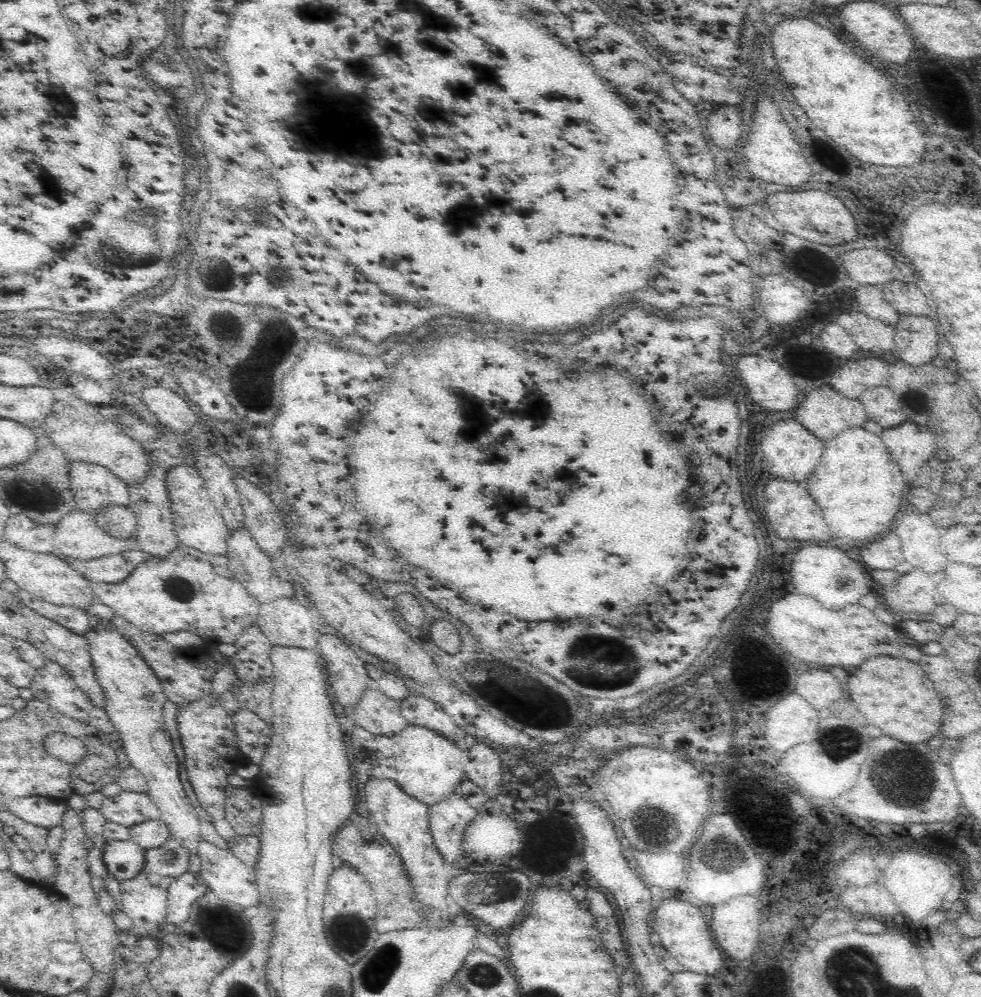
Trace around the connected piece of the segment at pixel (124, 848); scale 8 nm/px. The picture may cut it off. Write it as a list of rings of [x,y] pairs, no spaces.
[[[132,839],[107,842],[103,850],[107,871],[120,881],[132,880],[145,866],[146,851]]]

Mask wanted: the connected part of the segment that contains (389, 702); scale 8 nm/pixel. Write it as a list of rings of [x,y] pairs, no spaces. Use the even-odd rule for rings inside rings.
[[[371,686],[364,691],[359,703],[347,715],[347,726],[360,725],[375,736],[398,735],[407,727],[406,719],[401,715],[401,703],[382,694]]]

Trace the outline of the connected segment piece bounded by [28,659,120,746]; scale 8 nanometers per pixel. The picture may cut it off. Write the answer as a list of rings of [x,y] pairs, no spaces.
[[[46,659],[45,666],[37,669],[34,680],[30,683],[28,689],[33,692],[34,699],[53,706],[56,710],[68,715],[70,718],[84,721],[100,729],[108,736],[110,742],[118,746],[120,741],[119,734],[110,722],[108,715],[99,713],[93,709],[90,699],[86,698],[86,693],[78,688],[78,685],[74,683],[74,679],[71,678],[70,672],[66,672],[66,669],[62,668],[62,665]]]

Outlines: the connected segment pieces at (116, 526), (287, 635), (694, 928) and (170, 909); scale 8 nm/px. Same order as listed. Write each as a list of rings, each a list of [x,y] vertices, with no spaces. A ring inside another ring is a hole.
[[[108,506],[93,517],[108,536],[118,540],[135,537],[138,521],[129,507]]]
[[[281,598],[259,605],[257,628],[270,646],[318,651],[319,631],[313,622],[314,611],[296,599]]]
[[[662,900],[660,904],[654,905],[651,925],[654,938],[684,967],[685,971],[712,976],[722,968],[724,954],[718,946],[714,946],[704,914],[692,904],[682,904],[680,900]]]
[[[188,870],[170,882],[167,890],[167,926],[188,920],[194,902],[209,891],[198,872]]]

